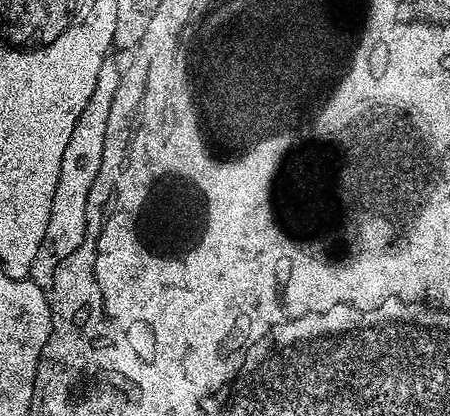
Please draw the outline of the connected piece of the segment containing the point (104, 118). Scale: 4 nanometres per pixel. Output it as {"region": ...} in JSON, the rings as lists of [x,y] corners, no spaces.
{"region":[[[106,61],[98,69],[98,85],[82,109],[82,117],[73,125],[70,141],[66,144],[66,153],[62,153],[62,170],[56,175],[54,197],[48,204],[46,237],[40,240],[38,253],[32,255],[31,280],[45,289],[56,282],[57,271],[63,268],[69,257],[84,246],[88,239],[90,226],[90,200],[99,180],[100,171],[104,168],[104,150],[106,149],[106,124],[112,120],[114,97],[120,94],[122,67],[112,61]]]}

